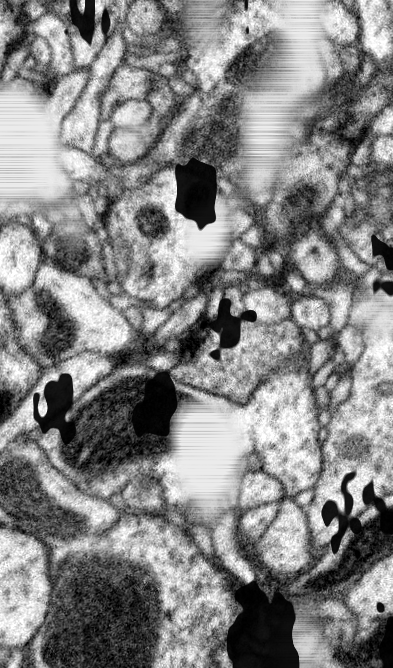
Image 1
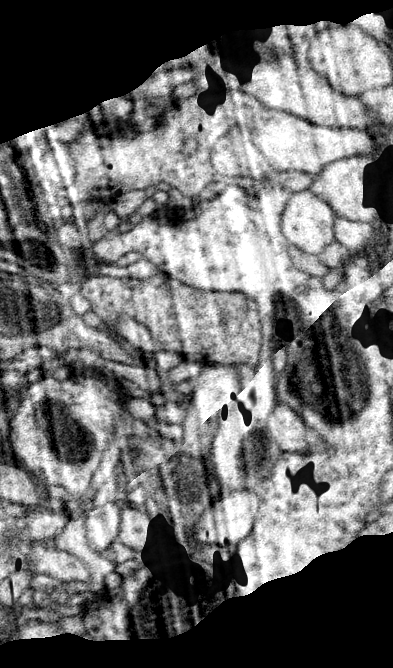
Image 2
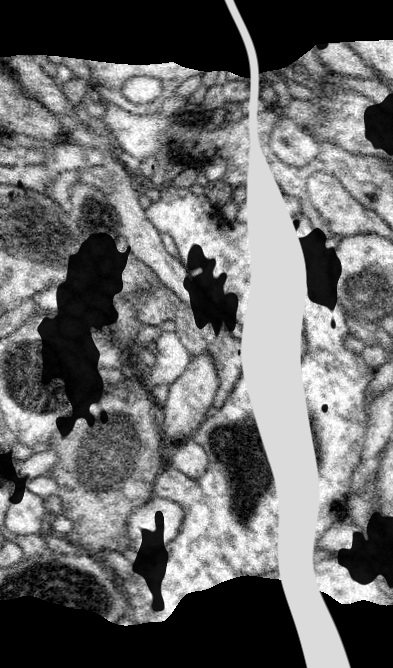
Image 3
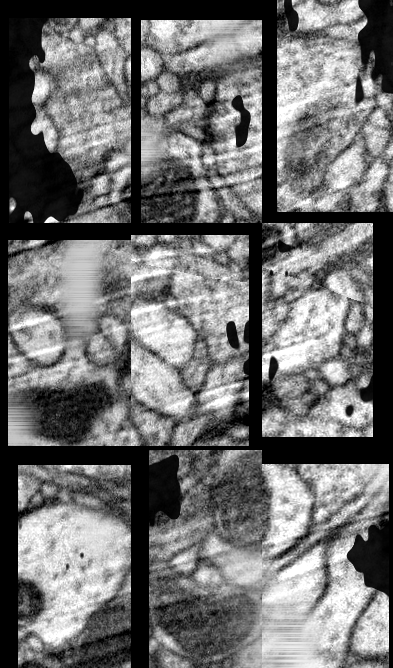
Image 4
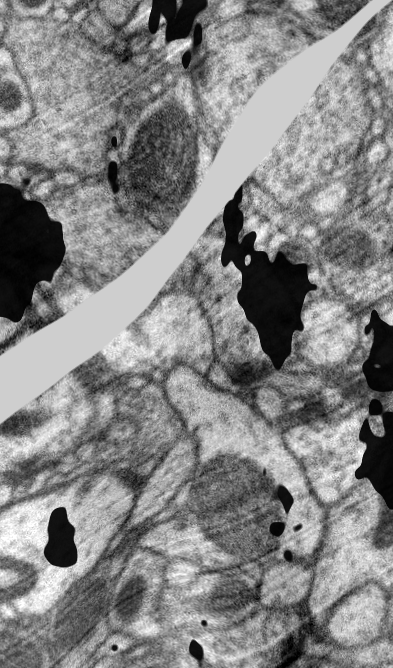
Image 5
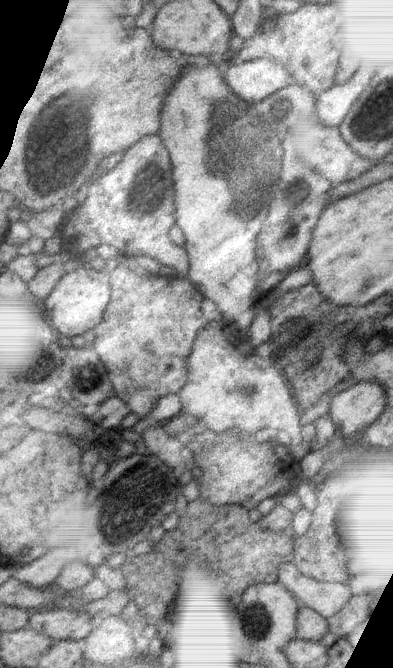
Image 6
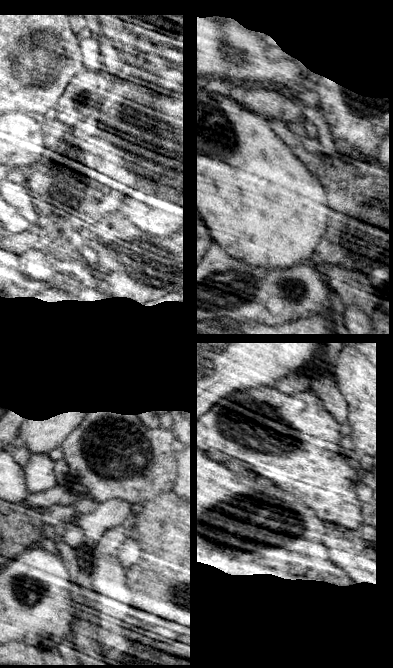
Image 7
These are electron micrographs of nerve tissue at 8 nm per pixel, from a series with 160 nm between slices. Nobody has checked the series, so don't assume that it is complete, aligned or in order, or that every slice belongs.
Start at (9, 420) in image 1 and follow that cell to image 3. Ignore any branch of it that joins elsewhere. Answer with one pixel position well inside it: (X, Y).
(192, 458)

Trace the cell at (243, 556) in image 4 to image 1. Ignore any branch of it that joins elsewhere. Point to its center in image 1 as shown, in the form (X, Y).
(286, 546)

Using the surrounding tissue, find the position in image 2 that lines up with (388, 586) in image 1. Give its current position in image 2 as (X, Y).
(350, 51)

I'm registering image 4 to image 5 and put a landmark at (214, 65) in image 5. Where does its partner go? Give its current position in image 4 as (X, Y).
(224, 113)

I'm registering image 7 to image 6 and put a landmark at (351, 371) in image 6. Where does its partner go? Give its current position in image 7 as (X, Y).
(378, 183)

